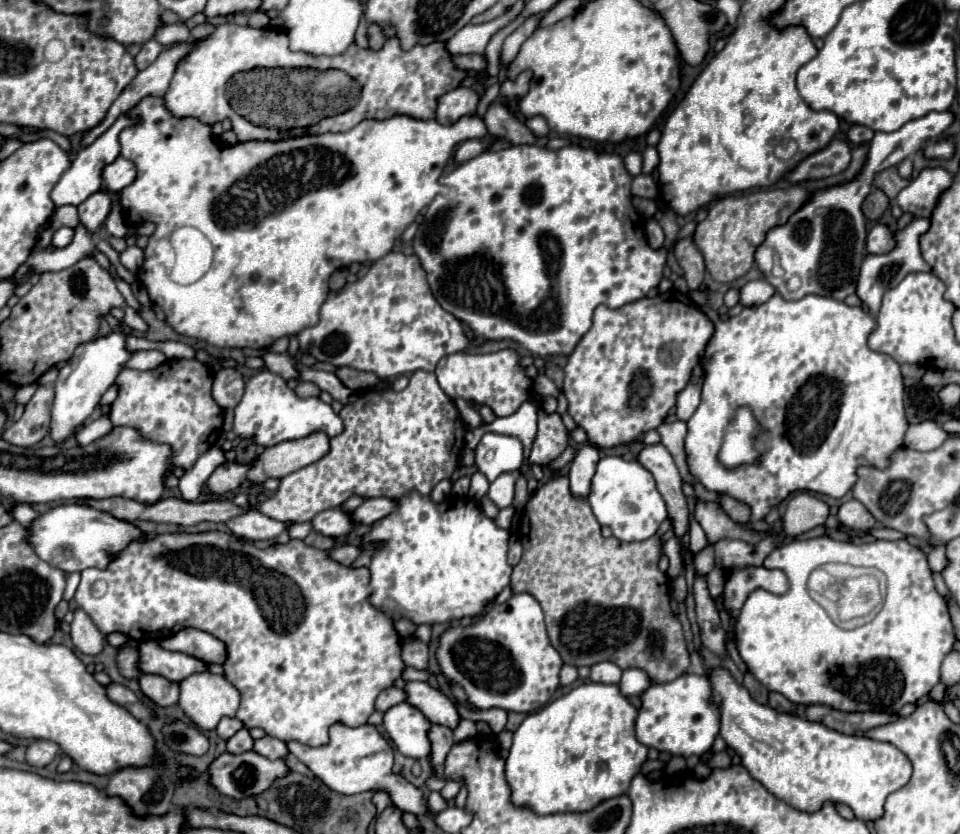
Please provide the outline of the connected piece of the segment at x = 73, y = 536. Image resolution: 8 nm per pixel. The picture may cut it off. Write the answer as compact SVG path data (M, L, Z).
M62 504L42 512L36 520L32 520L28 532L30 534L26 536L26 540L34 546L34 552L44 562L68 574L82 572L84 568L90 566L106 568L110 556L124 550L130 540L142 536L142 532L136 526L118 520L106 512L94 510L90 506L78 506L78 504Z

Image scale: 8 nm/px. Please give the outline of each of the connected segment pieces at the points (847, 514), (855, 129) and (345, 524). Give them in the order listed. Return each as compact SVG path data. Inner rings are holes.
M858 500L844 502L838 508L838 520L850 530L872 530L876 524L874 516Z
M852 126L848 130L848 140L852 144L868 144L872 140L872 136L874 136L874 130L868 126Z
M340 508L324 510L324 512L316 514L310 522L312 522L314 532L324 534L324 536L332 536L332 538L346 536L354 528L348 512L342 512Z

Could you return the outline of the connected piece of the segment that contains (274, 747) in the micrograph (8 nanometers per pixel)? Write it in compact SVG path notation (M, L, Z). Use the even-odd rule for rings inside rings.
M264 736L262 740L256 740L254 742L254 752L270 758L270 760L276 760L276 758L284 758L288 754L288 748L286 748L286 742L278 740L278 738L272 738L272 736Z

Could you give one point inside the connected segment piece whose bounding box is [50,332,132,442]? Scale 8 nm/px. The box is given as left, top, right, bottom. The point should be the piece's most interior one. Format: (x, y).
(92, 369)

